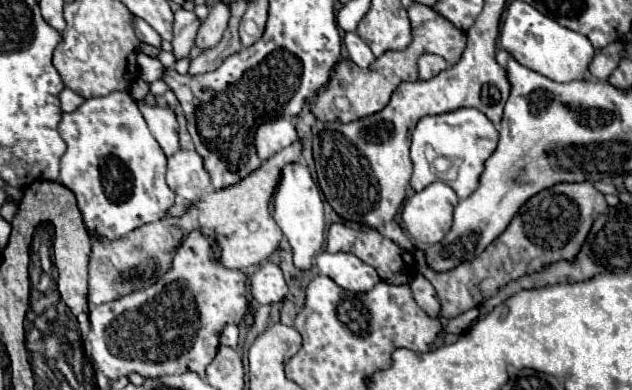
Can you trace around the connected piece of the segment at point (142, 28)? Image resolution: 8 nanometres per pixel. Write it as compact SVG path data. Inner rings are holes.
M133 16L133 28L135 28L135 34L141 42L147 42L151 46L161 46L161 36L157 36L157 32L143 20L143 18L137 18Z

